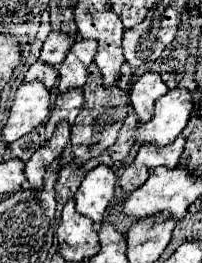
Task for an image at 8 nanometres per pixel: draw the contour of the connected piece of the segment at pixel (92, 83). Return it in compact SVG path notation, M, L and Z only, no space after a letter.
M94 64L88 66L88 80L82 90L84 90L84 104L72 124L72 138L70 138L76 164L84 164L86 160L100 156L106 148L110 148L116 142L130 106L130 96L124 90L120 90L118 86L112 88L102 86L102 76Z

